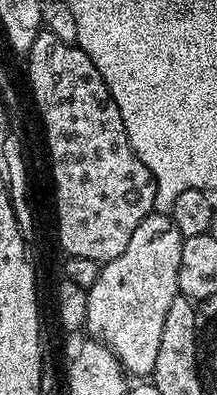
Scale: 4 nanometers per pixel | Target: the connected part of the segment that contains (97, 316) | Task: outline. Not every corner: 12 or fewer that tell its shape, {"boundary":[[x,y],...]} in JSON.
{"boundary":[[169,214],[136,225],[87,290],[85,330],[149,376],[182,240]]}

